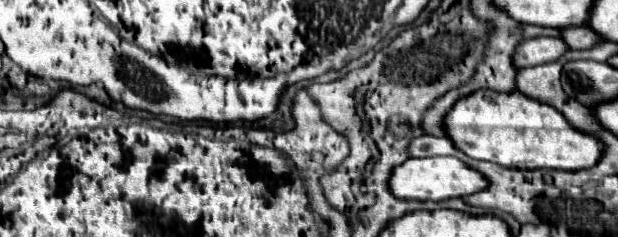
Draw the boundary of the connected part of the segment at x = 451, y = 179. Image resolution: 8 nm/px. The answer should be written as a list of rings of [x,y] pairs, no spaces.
[[[425,157],[407,159],[403,165],[395,167],[389,177],[389,191],[397,199],[417,199],[417,201],[441,201],[451,197],[465,197],[487,187],[487,179],[469,169],[455,157]]]

